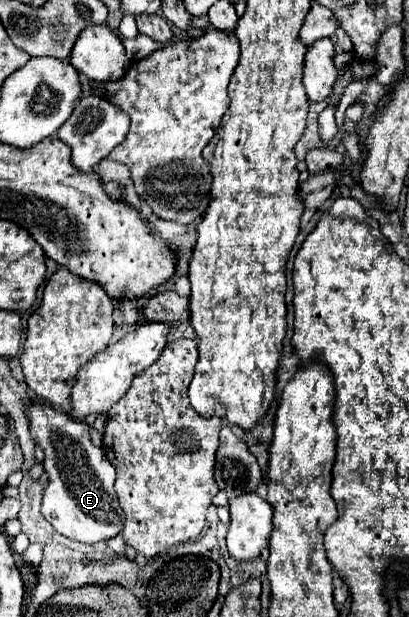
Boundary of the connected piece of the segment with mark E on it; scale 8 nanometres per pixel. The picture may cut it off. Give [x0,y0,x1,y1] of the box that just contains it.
[23,403,125,543]

